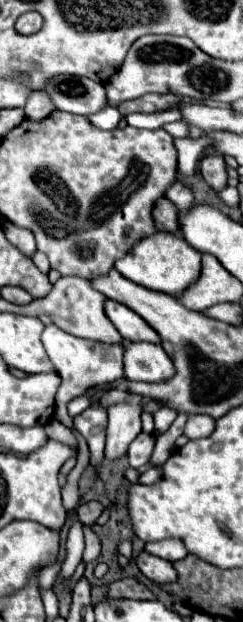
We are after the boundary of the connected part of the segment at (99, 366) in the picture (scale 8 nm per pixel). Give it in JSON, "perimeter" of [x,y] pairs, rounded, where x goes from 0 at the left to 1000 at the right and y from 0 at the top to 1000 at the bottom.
{"perimeter":[[[226,521],[185,524],[169,537],[177,556],[193,563],[193,572],[226,592],[226,598],[251,605],[251,621],[226,633],[226,672],[267,682],[284,691],[300,691],[300,675],[276,666],[276,650],[342,637],[366,624],[457,617],[490,608],[506,608],[506,585],[498,585],[498,553],[399,553],[383,547],[333,547],[317,540],[284,540],[276,534],[251,534]]]}

